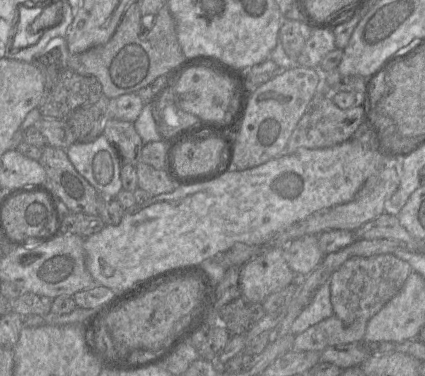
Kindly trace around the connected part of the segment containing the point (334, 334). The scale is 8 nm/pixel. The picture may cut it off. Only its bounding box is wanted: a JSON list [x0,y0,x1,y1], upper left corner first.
[290,314,368,352]

